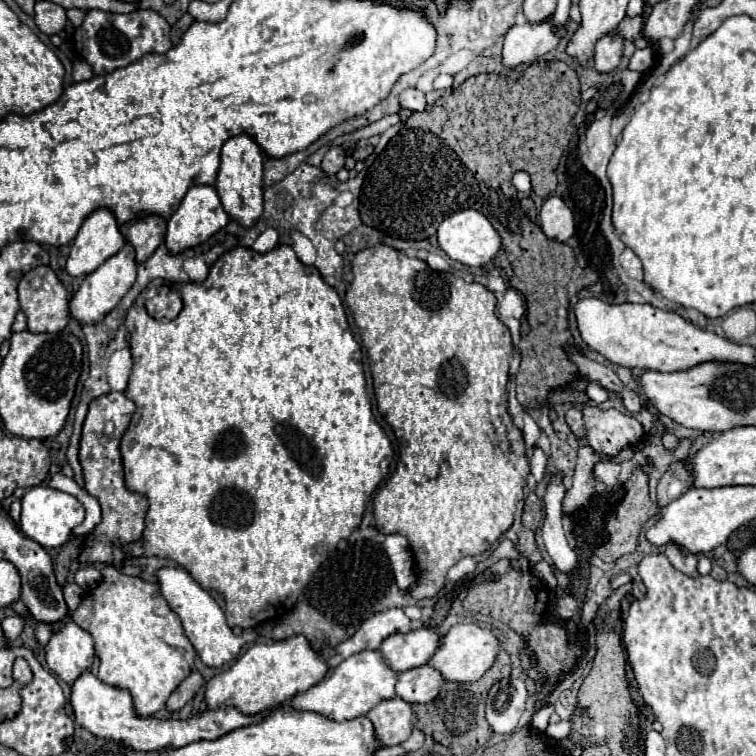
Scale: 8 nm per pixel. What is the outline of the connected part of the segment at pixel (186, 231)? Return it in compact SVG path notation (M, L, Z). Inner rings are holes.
M193 186L185 198L181 200L179 208L175 210L175 214L167 220L167 232L165 232L165 246L169 250L169 254L181 254L187 248L193 248L201 242L205 242L207 238L211 238L215 232L219 232L225 224L229 222L229 216L225 214L219 196L215 192L213 186Z

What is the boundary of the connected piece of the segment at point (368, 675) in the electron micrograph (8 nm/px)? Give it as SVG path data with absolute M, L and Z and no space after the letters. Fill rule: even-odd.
M363 650L343 660L327 680L311 686L303 694L297 694L295 698L289 700L289 704L297 710L319 712L331 720L341 722L367 714L381 700L395 698L397 696L395 684L397 684L397 672L385 662L383 654L379 650Z

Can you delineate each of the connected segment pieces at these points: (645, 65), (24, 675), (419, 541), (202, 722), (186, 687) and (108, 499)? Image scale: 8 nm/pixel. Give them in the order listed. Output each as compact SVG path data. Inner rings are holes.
M647 46L643 50L635 50L627 68L635 70L635 72L647 72L653 64L655 64L655 50L651 46Z
M23 658L15 660L15 664L13 664L13 676L15 676L15 680L31 680L29 664Z
M379 244L379 246L357 252L351 262L351 267L353 280L349 284L344 301L353 314L362 345L369 356L377 410L383 414L387 424L393 428L393 432L399 440L399 450L401 450L401 460L403 460L398 462L393 476L387 480L387 484L375 496L375 502L373 502L375 524L381 534L401 534L409 540L415 562L421 570L421 584L415 590L411 590L411 594L413 594L413 598L433 598L443 588L449 568L455 566L463 556L477 556L477 554L483 554L485 550L489 550L491 544L497 542L499 536L505 534L509 530L509 526L512 526L513 516L518 513L518 508L524 506L523 486L529 476L529 462L527 462L522 433L519 432L519 428L513 426L513 422L507 414L507 396L505 396L505 384L509 378L509 362L511 362L511 354L513 354L511 334L509 334L509 328L495 316L495 294L491 290L487 290L481 284L467 284L463 278L457 278L453 274L445 276L441 272L435 272L419 258L409 258L403 252L397 252L385 244Z
M85 670L79 674L79 678L71 684L71 698L69 698L75 714L75 722L81 724L85 730L89 730L97 738L107 740L119 740L129 744L135 750L163 750L163 748L181 748L185 744L197 742L197 740L215 740L231 730L249 726L259 722L265 714L247 716L241 714L235 708L225 710L205 710L199 716L193 716L189 720L155 720L155 718L139 718L135 716L133 700L127 690L107 686L103 684L91 670Z
M191 672L191 674L177 686L177 690L169 696L169 700L167 700L167 710L169 710L169 712L179 712L189 700L193 700L193 696L195 696L195 692L201 688L201 684L203 684L201 674L199 674L199 672Z
M109 392L95 398L89 404L87 418L83 422L83 432L79 440L79 464L83 468L85 490L97 498L101 506L101 522L95 530L83 538L79 562L81 564L115 564L127 558L121 550L121 544L139 540L145 528L147 514L147 498L143 494L135 494L127 490L123 480L123 462L119 452L119 442L123 432L129 426L129 420L135 412L135 404L123 392Z

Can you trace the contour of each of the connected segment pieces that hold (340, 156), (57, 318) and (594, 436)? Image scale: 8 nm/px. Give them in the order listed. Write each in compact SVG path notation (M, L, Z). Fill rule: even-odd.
M333 146L333 148L329 148L329 152L325 154L325 158L323 158L323 162L321 162L321 170L323 170L325 174L333 176L333 174L337 174L337 172L343 168L343 164L345 164L345 150L343 150L341 146Z
M39 266L27 272L19 282L19 304L27 316L29 332L61 332L69 322L69 296L55 272L49 266Z
M583 406L581 414L587 426L587 444L599 456L613 458L619 450L637 444L645 434L637 418L615 408L601 410L597 406Z

